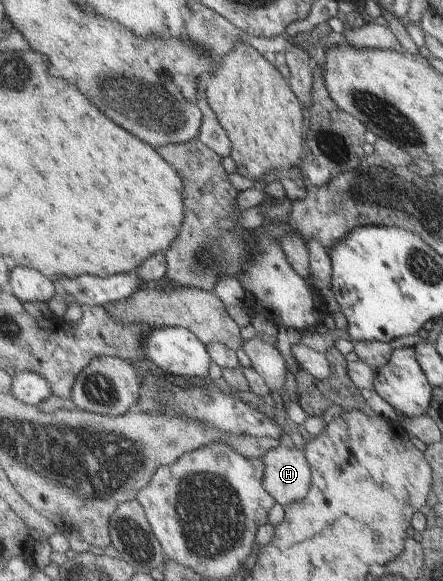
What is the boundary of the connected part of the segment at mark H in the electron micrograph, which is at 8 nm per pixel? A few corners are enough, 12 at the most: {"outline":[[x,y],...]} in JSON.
{"outline":[[280,445],[262,458],[262,488],[282,507],[307,495],[310,465]]}

